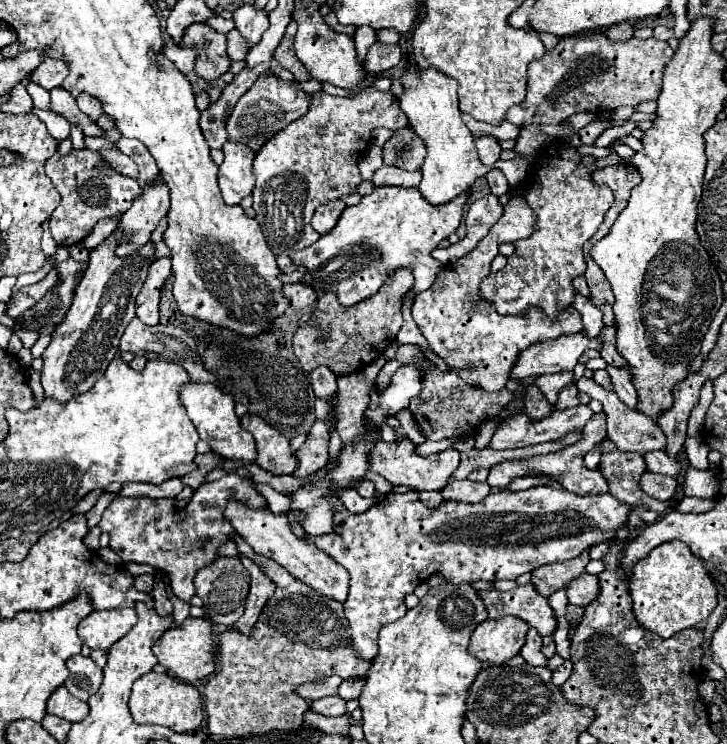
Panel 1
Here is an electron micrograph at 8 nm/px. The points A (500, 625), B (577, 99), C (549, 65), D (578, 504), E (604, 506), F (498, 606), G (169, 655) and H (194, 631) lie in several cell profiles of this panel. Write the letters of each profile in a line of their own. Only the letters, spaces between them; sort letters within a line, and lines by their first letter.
A
B C
D E
F
G H

